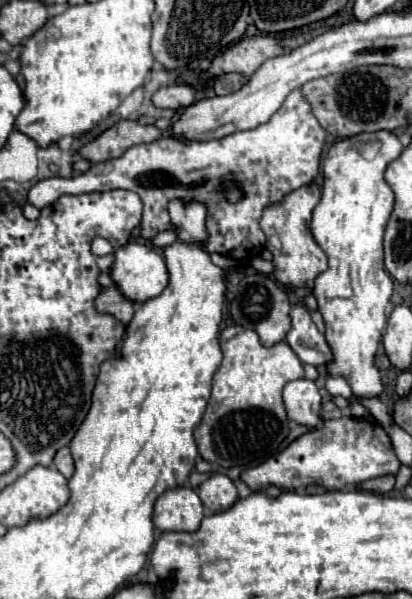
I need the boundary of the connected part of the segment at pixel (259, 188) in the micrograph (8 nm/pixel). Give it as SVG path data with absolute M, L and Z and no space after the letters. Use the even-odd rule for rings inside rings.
M295 89L265 125L213 141L187 141L169 135L153 143L133 145L121 157L97 163L87 173L69 179L49 177L35 183L29 189L29 203L43 209L61 195L129 189L143 199L141 235L149 241L161 231L175 229L167 213L169 201L199 201L207 207L207 239L203 241L203 249L231 259L255 259L265 247L265 235L259 227L263 209L281 201L285 193L315 179L325 137L327 131L315 119L309 101L303 97L301 89ZM231 181L243 191L243 199L237 203L225 197L225 185Z

